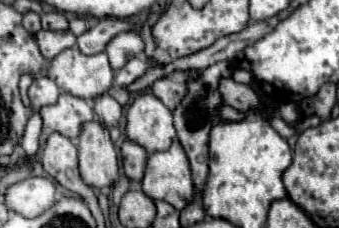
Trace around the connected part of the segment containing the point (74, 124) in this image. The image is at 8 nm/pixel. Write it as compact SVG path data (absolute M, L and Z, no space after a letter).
M65 92L59 96L57 104L43 106L39 112L43 118L41 138L47 138L51 132L59 132L69 140L75 140L81 134L81 126L95 120L95 112L87 100Z

